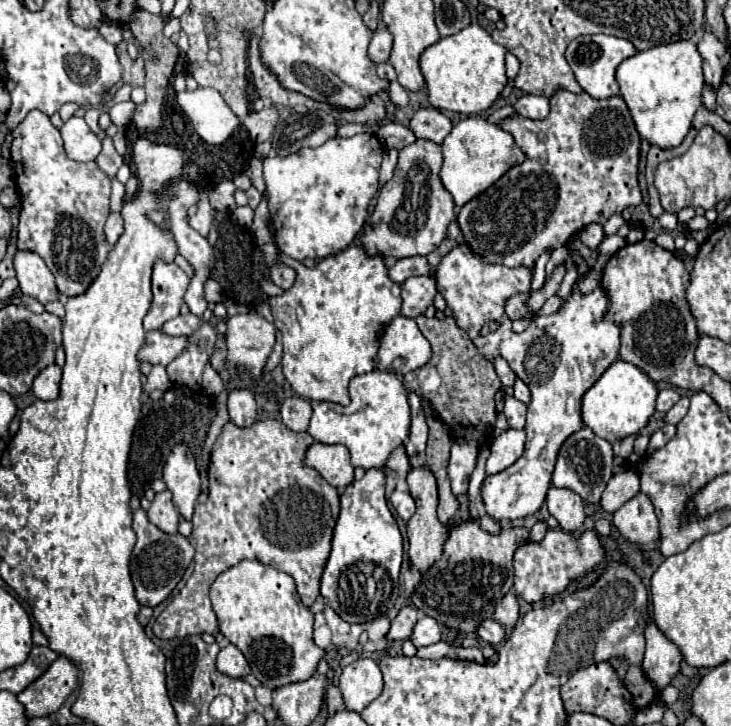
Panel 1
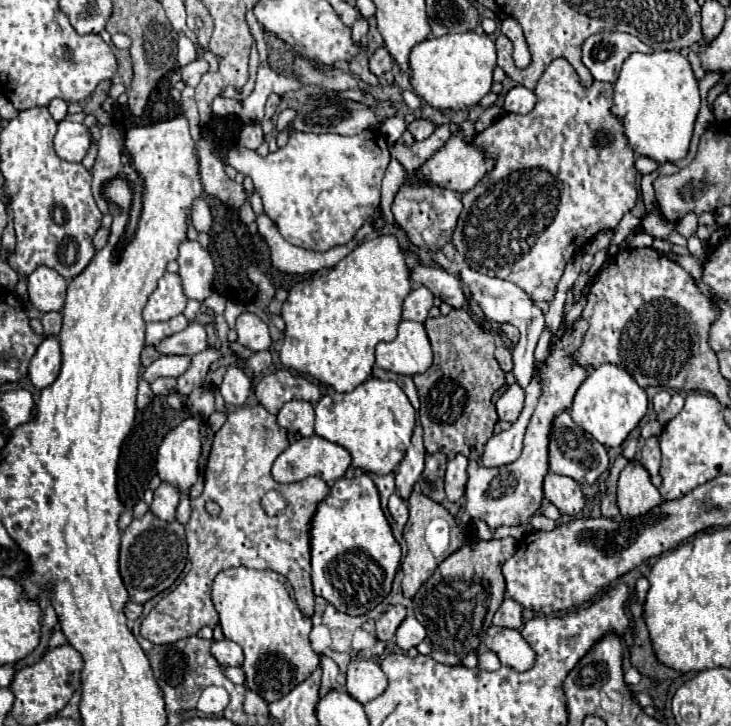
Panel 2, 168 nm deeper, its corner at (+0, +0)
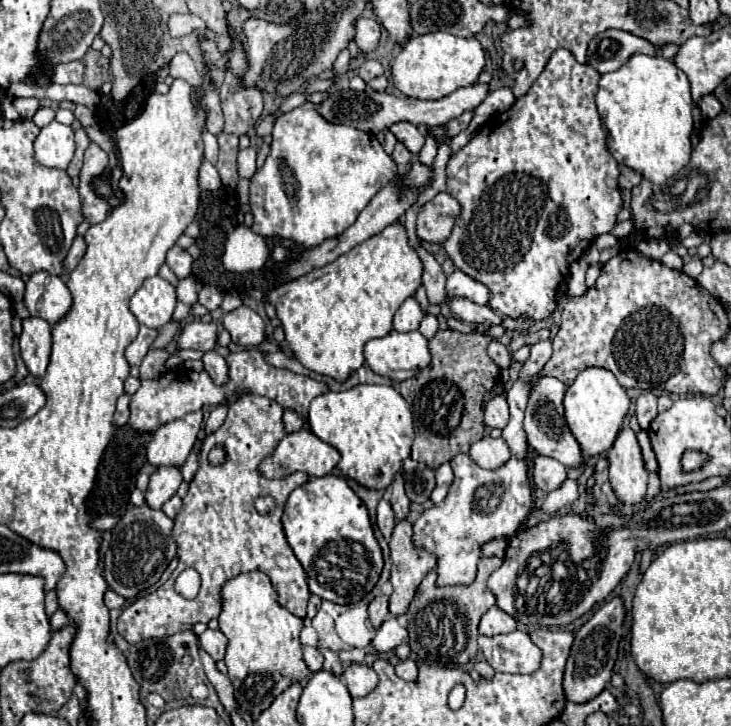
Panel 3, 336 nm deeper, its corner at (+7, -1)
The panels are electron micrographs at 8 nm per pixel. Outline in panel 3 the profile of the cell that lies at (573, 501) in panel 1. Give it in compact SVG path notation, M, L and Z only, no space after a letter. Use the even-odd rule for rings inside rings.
M535 457L533 461L535 487L549 493L549 491L559 489L565 479L567 479L567 469L559 461L553 461L551 457Z

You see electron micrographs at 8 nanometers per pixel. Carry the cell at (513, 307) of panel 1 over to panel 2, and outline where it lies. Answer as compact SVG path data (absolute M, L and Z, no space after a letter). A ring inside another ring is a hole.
M464 266L460 272L458 272L458 278L462 280L464 284L464 290L470 294L470 298L482 308L482 312L486 314L486 318L494 320L496 324L502 324L502 322L510 322L512 326L516 326L520 330L520 340L512 352L514 356L514 376L516 376L516 382L526 388L530 384L530 378L532 378L532 370L534 370L534 348L536 348L536 342L544 330L544 314L534 306L534 302L526 296L524 290L520 290L516 284L512 282L506 282L506 280L500 280L500 278L490 278L490 276L484 276L468 266Z

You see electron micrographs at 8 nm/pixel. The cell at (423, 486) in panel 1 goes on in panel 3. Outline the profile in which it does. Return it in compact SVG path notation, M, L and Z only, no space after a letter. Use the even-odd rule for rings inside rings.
M403 519L395 525L389 549L393 559L393 595L389 597L389 611L393 615L401 615L413 601L423 577L437 565L437 557L413 543L413 523L409 519Z

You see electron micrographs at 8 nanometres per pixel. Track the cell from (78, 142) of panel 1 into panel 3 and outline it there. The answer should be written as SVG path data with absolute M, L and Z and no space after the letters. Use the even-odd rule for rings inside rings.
M51 121L35 139L35 159L45 167L67 169L69 161L75 153L73 129L69 125L61 125Z

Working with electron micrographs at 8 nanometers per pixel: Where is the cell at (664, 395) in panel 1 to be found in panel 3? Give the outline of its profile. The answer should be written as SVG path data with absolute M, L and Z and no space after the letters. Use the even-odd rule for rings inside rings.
M653 393L641 395L635 403L635 413L637 413L641 429L647 429L651 425L651 421L655 419L655 415L657 415L657 397Z

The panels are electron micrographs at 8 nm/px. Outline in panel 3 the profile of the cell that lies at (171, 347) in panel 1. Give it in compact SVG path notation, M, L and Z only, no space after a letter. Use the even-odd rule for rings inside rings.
M191 321L185 323L179 337L177 337L177 347L179 349L201 349L201 351L211 351L217 341L217 329L213 323L201 323L201 321Z

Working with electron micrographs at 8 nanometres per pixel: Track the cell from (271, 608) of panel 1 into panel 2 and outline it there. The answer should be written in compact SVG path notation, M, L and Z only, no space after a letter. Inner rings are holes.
M246 566L228 568L214 580L212 602L220 614L224 636L244 650L242 670L246 674L246 688L262 696L268 704L286 696L320 666L320 656L308 640L312 620L290 598L288 580L282 574Z

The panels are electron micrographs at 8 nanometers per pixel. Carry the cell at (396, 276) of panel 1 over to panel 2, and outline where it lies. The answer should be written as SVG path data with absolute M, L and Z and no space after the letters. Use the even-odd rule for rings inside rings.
M418 264L412 268L412 280L430 288L430 292L434 296L438 296L442 302L450 304L452 308L466 308L470 304L470 298L466 296L462 282L456 276L442 270L440 266Z

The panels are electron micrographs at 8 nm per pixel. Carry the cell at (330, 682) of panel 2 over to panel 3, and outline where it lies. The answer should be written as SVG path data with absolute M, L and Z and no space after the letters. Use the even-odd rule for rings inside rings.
M303 647L303 659L305 659L305 663L307 663L307 667L309 667L311 673L317 673L317 671L323 669L323 661L325 659L319 653L317 647Z

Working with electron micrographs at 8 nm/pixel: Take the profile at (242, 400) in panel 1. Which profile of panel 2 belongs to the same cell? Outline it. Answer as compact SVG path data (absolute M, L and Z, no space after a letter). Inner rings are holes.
M230 364L226 368L224 380L222 380L218 390L228 404L242 406L248 400L248 394L250 394L250 380L236 364Z

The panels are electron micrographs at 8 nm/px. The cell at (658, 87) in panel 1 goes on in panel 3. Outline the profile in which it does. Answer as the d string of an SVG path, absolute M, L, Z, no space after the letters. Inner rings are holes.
M633 55L623 67L601 75L597 109L613 141L607 141L611 155L653 183L667 181L683 169L691 157L693 99L690 83L673 61L661 55Z

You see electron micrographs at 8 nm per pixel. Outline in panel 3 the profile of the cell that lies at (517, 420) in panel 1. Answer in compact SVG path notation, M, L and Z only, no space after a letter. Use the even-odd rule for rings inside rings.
M503 395L493 397L487 405L485 405L485 425L487 427L499 427L503 429L509 421L509 405L507 399Z

